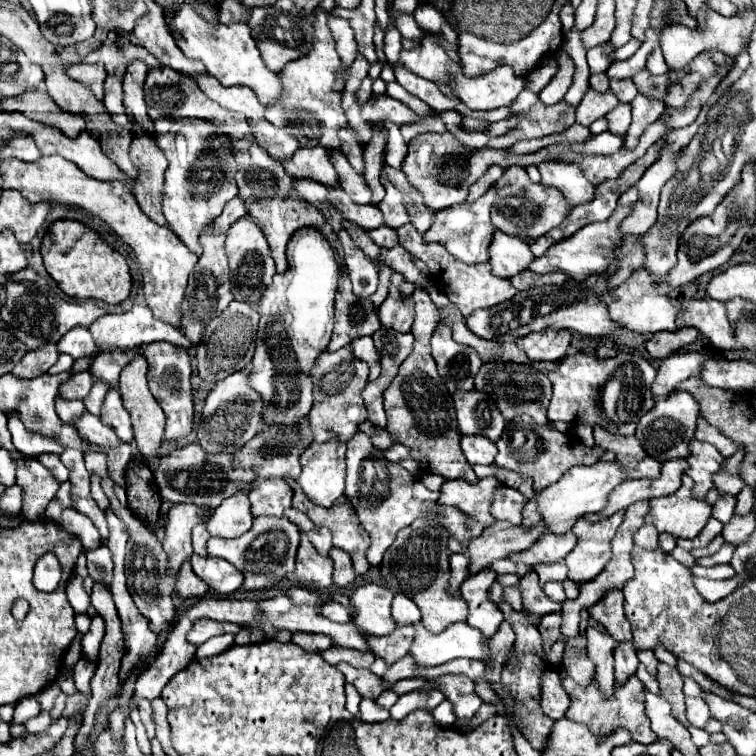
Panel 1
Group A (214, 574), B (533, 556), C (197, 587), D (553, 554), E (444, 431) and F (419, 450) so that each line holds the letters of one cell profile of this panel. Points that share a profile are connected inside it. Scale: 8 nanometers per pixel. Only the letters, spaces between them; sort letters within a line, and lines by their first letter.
A
B D
C
E F

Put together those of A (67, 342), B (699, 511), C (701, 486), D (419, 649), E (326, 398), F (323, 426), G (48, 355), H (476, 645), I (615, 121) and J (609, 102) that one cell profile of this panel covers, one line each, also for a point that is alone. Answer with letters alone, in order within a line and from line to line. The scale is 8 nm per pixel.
A
B
C
D H
E F
G
I
J

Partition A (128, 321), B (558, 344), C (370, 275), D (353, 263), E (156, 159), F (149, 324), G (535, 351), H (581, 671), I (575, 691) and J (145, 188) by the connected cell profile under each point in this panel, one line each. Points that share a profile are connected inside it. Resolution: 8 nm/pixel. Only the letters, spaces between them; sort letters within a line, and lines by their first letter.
A F
B G
C D
E J
H
I

